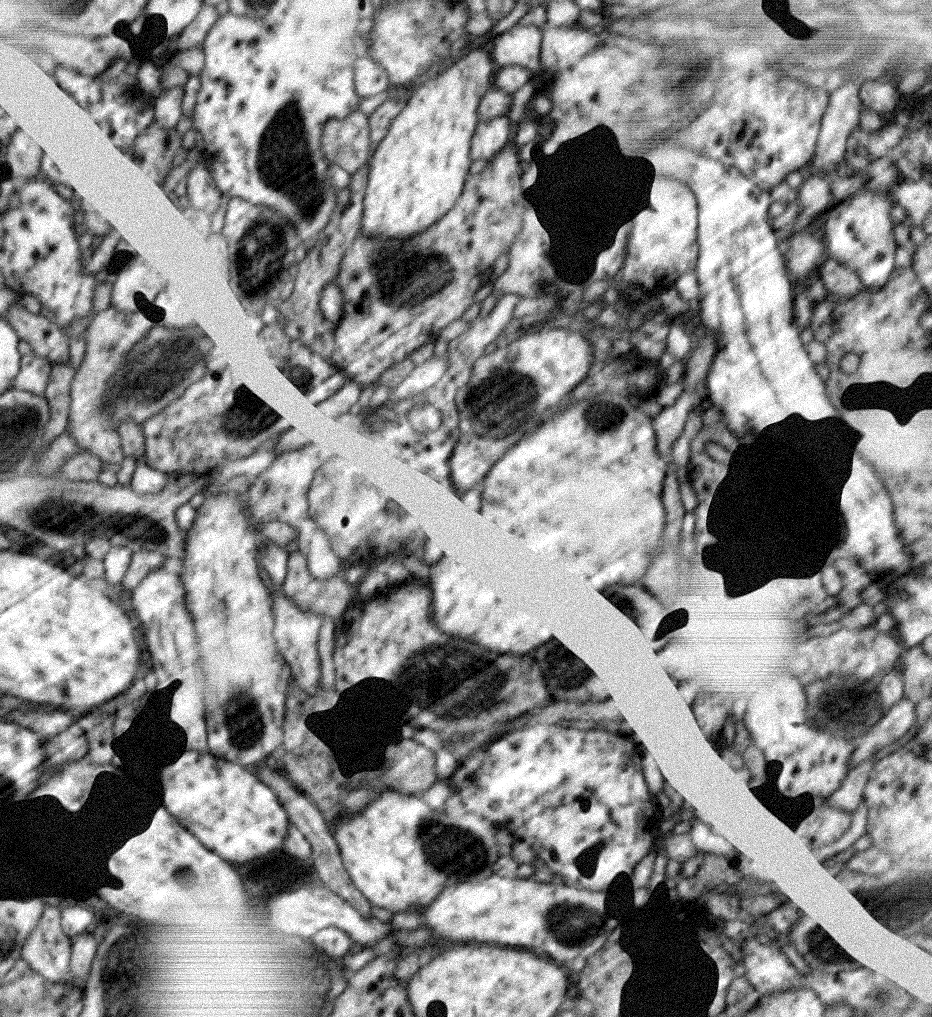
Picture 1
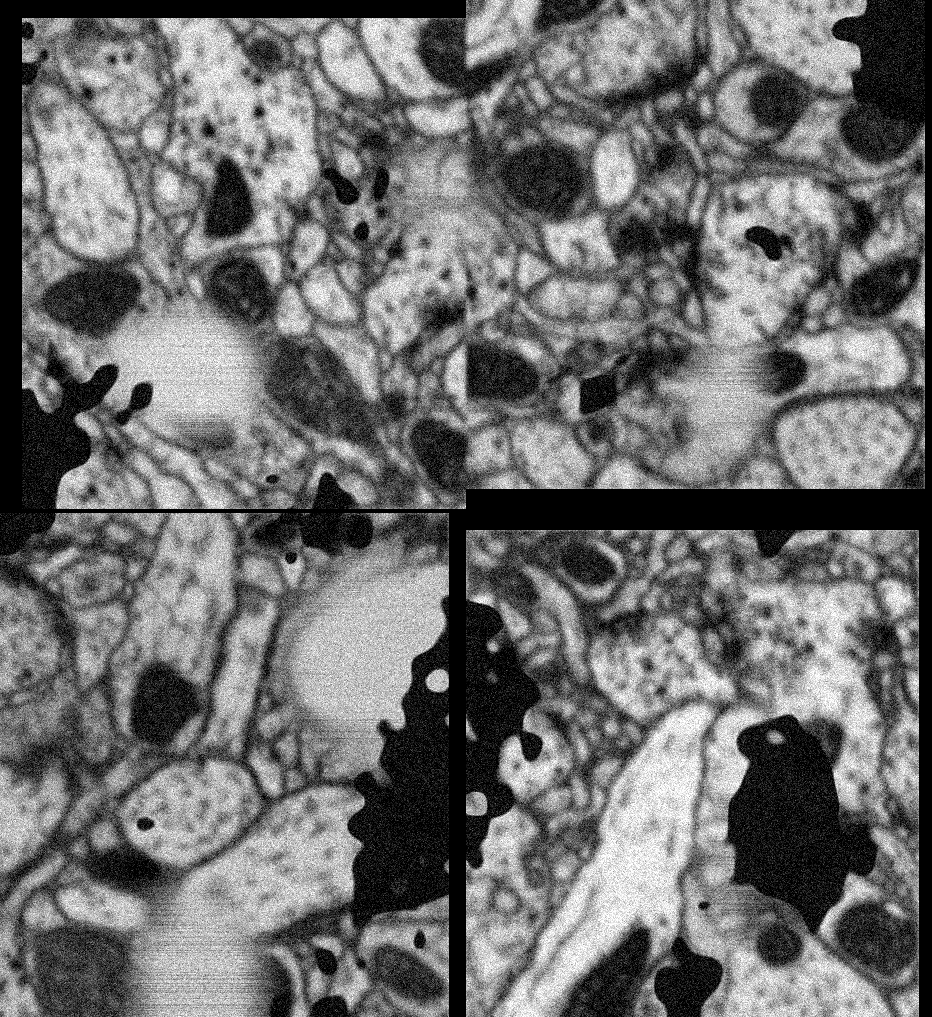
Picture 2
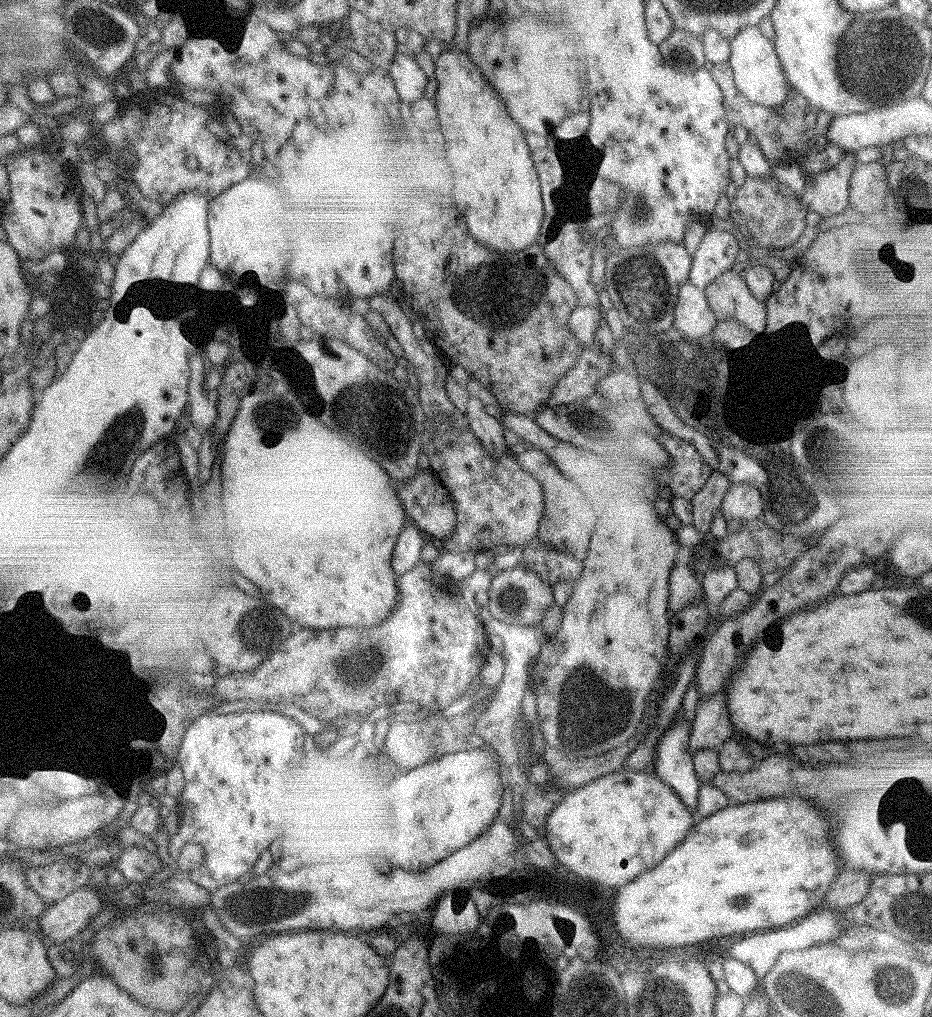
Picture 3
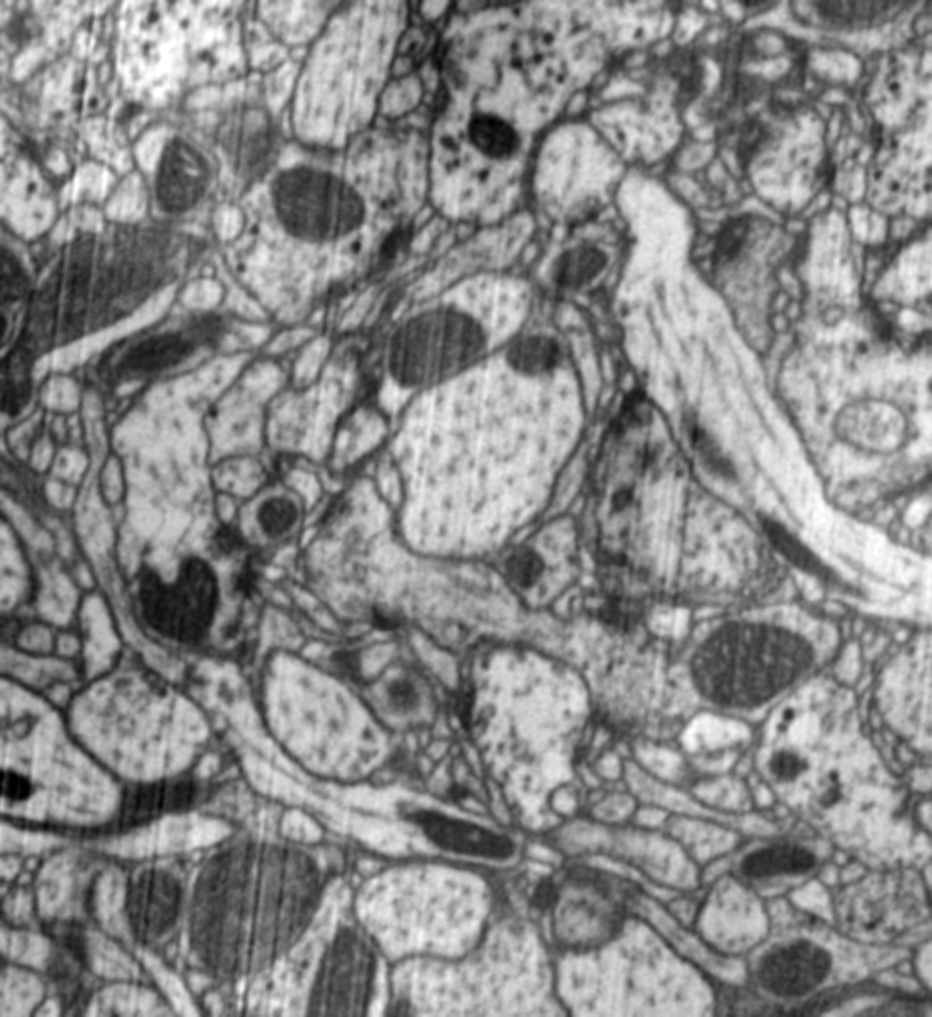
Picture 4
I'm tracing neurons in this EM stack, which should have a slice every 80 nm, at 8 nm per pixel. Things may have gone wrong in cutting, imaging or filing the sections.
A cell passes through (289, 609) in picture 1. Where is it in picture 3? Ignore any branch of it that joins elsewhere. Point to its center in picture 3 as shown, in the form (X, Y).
(521, 645)

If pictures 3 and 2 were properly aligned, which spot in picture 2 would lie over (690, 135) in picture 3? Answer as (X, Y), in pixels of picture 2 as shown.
(279, 128)

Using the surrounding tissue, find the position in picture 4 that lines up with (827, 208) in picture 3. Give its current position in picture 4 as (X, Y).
(3, 90)

